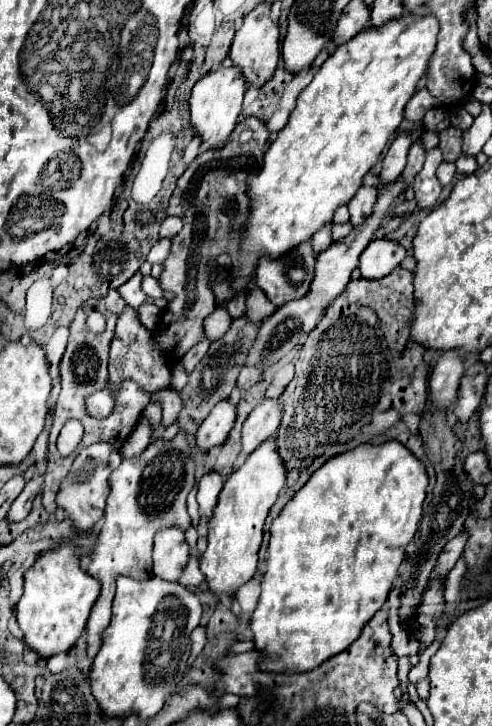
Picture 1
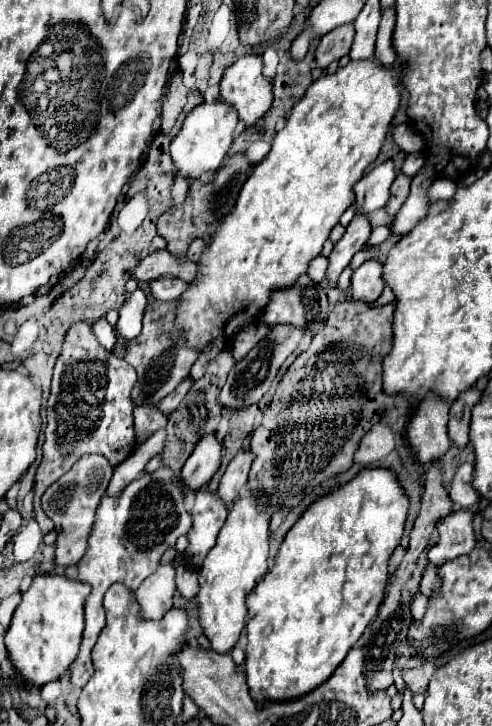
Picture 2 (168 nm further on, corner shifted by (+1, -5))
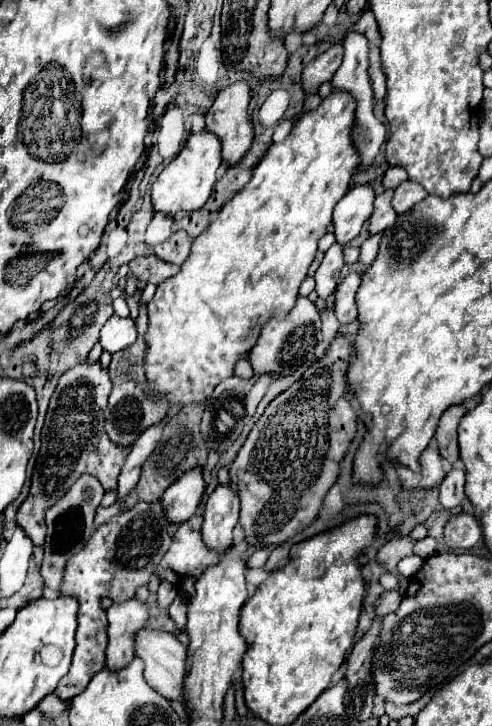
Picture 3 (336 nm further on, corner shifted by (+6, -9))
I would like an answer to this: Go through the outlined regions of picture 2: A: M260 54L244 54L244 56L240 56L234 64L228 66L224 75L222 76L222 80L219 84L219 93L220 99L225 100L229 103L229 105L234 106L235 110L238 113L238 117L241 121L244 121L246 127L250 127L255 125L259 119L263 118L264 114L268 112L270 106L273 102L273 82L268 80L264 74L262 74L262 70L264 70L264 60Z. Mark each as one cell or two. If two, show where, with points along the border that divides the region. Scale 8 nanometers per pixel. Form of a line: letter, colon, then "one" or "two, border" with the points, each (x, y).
A: one

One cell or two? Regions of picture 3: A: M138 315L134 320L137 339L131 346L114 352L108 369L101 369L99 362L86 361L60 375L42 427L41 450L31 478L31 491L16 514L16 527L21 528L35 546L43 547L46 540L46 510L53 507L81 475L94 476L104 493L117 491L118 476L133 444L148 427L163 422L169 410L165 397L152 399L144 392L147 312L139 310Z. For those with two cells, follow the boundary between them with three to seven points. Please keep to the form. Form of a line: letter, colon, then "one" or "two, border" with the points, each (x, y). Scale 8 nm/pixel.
A: two, border (108, 369), (111, 388), (103, 413), (103, 429), (117, 445), (129, 449)

